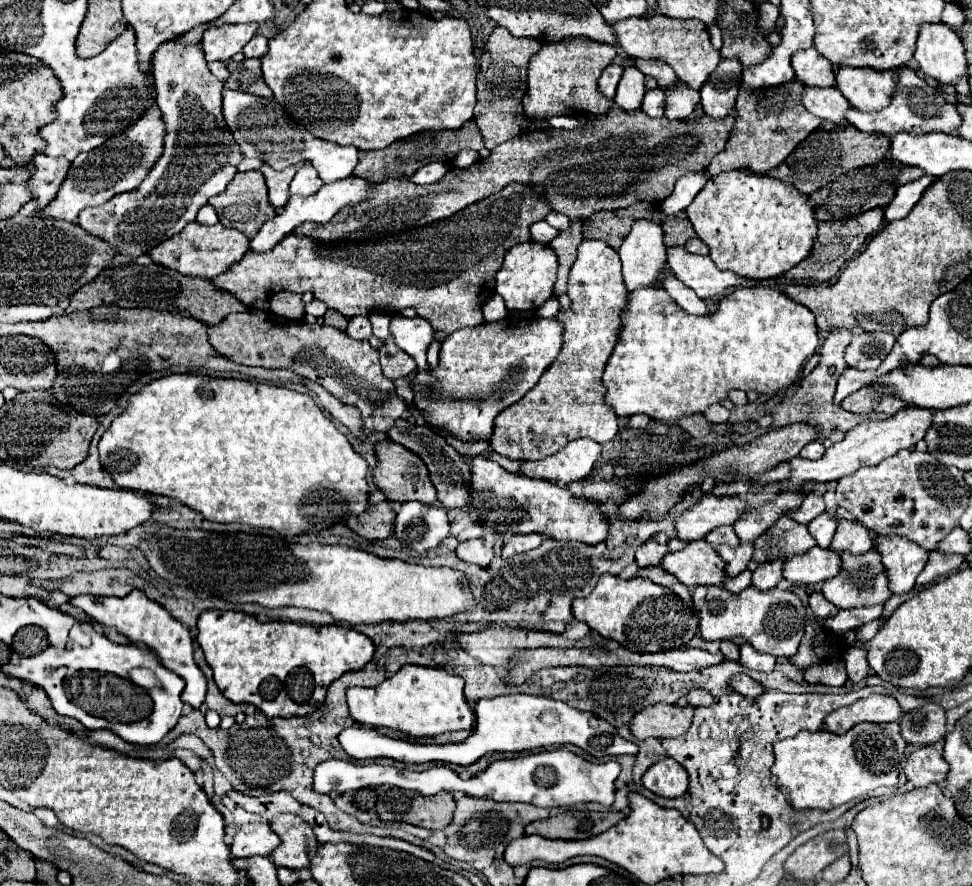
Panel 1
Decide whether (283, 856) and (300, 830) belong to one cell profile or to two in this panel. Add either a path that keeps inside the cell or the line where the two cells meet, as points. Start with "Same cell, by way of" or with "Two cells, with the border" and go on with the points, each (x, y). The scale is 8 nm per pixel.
Same cell, by way of (280, 854)

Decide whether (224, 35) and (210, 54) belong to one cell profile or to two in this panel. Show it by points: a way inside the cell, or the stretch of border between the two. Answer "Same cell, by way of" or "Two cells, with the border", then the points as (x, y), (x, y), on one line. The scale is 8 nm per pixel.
Same cell, by way of (221, 47)

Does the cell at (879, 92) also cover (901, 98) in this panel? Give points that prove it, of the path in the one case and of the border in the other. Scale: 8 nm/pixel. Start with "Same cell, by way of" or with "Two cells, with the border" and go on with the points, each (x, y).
Two cells, with the border (851, 106), (856, 107), (857, 110), (867, 112), (884, 110), (884, 107), (889, 105), (889, 100), (895, 91), (894, 71)

